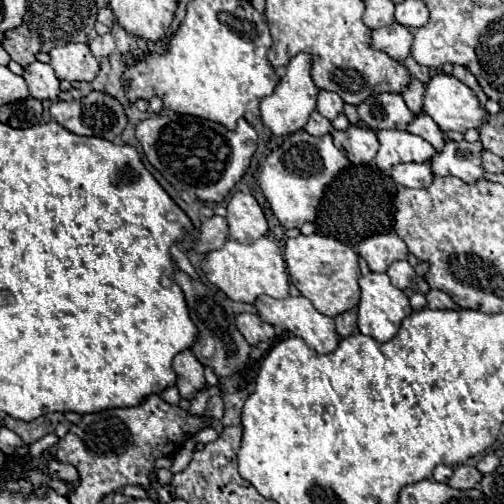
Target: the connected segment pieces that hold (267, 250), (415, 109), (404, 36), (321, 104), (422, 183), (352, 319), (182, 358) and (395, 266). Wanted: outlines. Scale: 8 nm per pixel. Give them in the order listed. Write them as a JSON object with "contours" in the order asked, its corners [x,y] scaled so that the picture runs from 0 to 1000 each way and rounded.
{"contours":[[[[522,468],[502,484],[478,484],[470,476],[450,476],[438,496],[423,496],[407,508],[403,540],[411,544],[415,560],[438,571],[458,595],[502,603],[510,587],[530,583],[538,591],[569,591],[573,587],[573,552],[569,532],[558,508],[554,488],[534,472]]],[[[815,151],[808,175],[796,183],[796,190],[819,226],[831,226],[839,218],[839,187],[843,187],[843,171],[827,155]]],[[[788,44],[736,63],[736,95],[764,103],[780,119],[792,119],[792,123],[800,123],[812,111],[815,79],[819,79],[815,60]]],[[[633,179],[629,190],[629,222],[649,238],[665,238],[673,222],[681,222],[681,198],[665,183]]],[[[839,321],[839,325],[788,325],[776,333],[772,345],[784,357],[784,365],[808,369],[808,373],[847,373],[859,357],[859,341],[847,321]]],[[[681,619],[665,631],[665,655],[677,671],[696,667],[708,655],[708,623],[704,619]]],[[[363,694],[343,710],[343,734],[351,742],[351,774],[363,790],[383,790],[407,766],[403,722],[383,706],[379,694]]],[[[784,516],[772,536],[768,548],[776,552],[776,563],[788,571],[815,571],[819,567],[819,552],[823,552],[823,536],[808,516]]]]}

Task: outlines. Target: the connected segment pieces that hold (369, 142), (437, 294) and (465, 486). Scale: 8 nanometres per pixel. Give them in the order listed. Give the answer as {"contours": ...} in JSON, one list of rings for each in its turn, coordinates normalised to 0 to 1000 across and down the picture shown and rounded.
{"contours":[[[[692,250],[688,258],[657,258],[661,282],[700,325],[732,325],[752,298],[744,262],[724,250]]],[[[855,571],[855,575],[843,583],[843,591],[847,591],[851,611],[911,611],[911,607],[895,595],[895,587],[883,583],[883,579],[875,579],[875,575],[859,575],[859,571]]],[[[903,925],[899,933],[899,944],[895,952],[887,956],[895,968],[907,968],[907,972],[931,972],[931,968],[942,968],[954,952],[954,937],[946,937],[942,925]]]]}

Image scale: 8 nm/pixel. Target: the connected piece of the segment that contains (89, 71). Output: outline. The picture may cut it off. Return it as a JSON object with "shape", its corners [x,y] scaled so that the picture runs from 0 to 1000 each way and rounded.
{"shape":[[[137,83],[137,87],[105,95],[97,103],[97,111],[101,111],[97,127],[109,139],[117,159],[181,163],[188,155],[188,147],[196,143],[196,127],[192,127],[188,111],[177,103],[173,87]]]}

